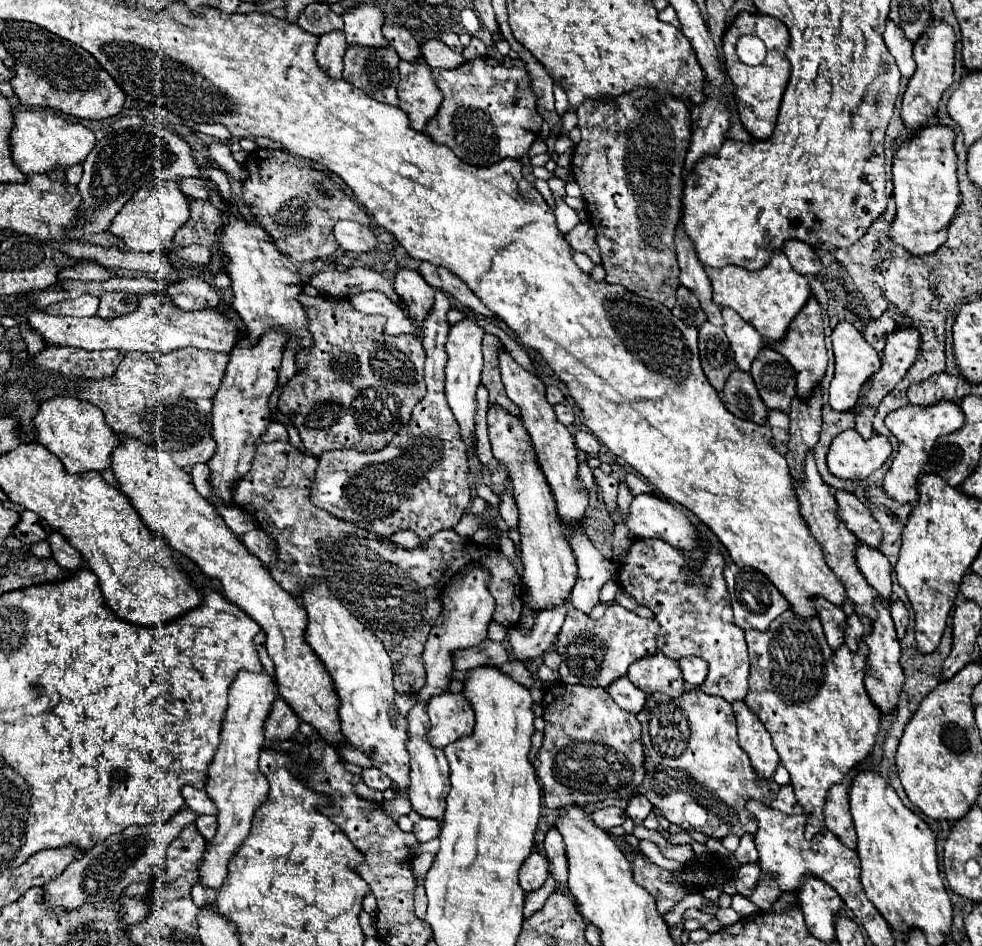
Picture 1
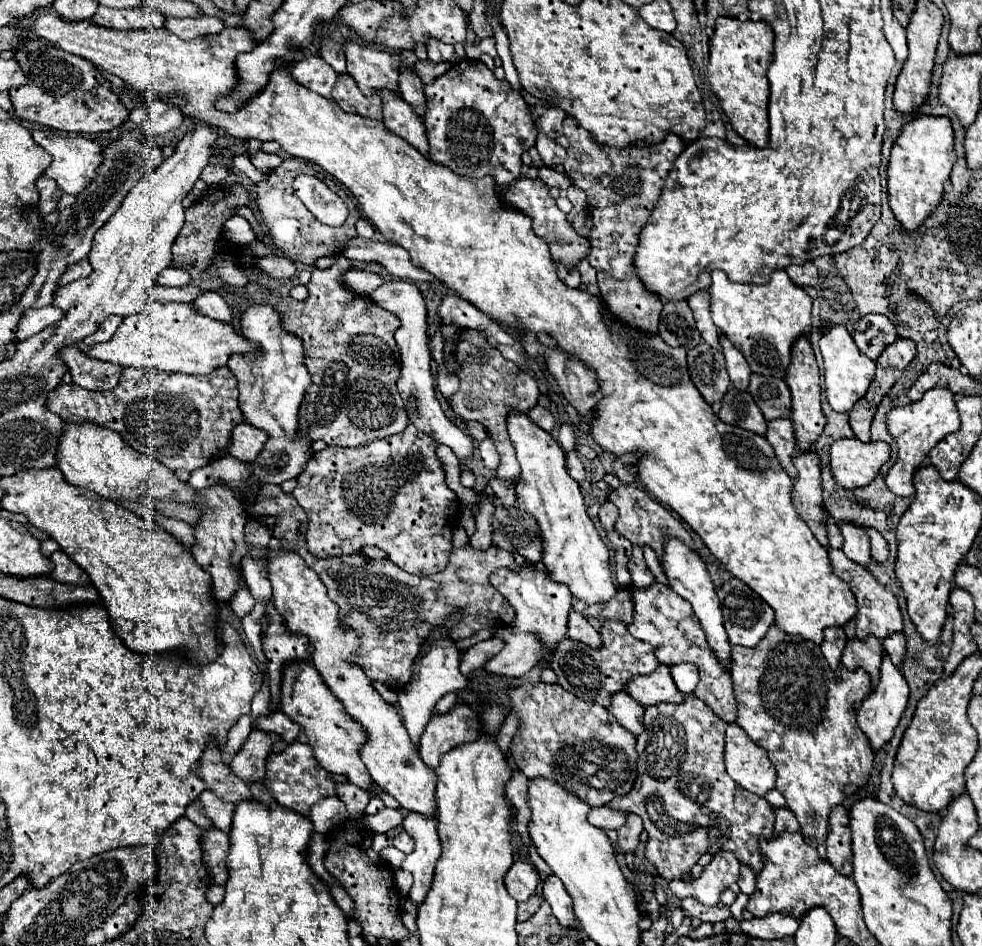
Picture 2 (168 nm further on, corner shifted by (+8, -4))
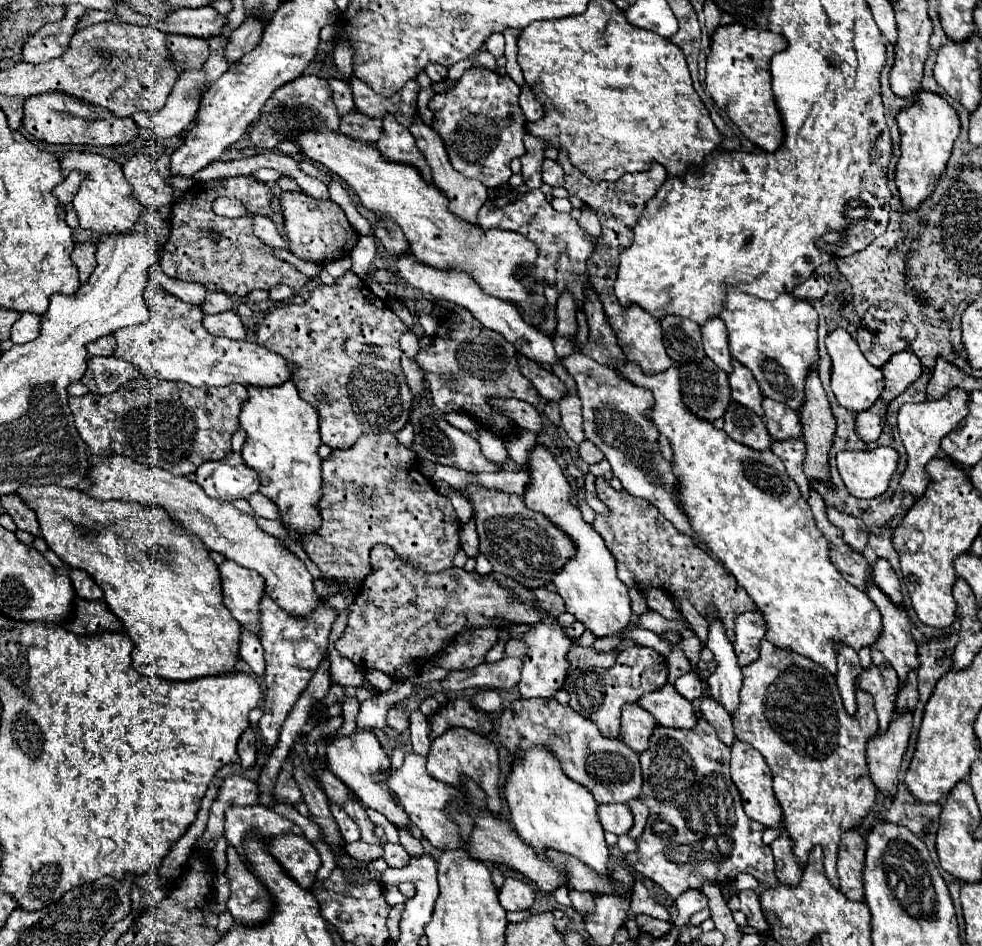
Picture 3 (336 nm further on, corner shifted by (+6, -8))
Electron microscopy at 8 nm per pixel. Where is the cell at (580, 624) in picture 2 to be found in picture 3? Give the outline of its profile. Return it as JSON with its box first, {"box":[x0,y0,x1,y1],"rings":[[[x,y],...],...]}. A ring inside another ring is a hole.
{"box":[568,645,616,669],"rings":[[[572,645],[570,653],[568,653],[568,661],[574,669],[588,669],[588,667],[612,667],[616,661],[614,653],[596,653],[590,647],[580,647],[580,645]]]}

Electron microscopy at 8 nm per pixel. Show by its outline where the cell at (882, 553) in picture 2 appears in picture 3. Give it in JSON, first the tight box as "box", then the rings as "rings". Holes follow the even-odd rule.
{"box":[874,559,904,605],"rings":[[[876,559],[876,563],[874,563],[874,583],[878,585],[878,589],[886,597],[890,597],[890,601],[894,605],[902,605],[904,597],[902,597],[902,589],[900,589],[900,579],[896,577],[896,573],[892,571],[892,567],[886,559]]]}

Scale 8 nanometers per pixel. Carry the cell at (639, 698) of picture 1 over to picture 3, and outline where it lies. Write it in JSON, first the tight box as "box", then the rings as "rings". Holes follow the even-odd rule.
{"box":[620,703,656,753],"rings":[[[628,703],[622,707],[622,729],[620,739],[632,747],[636,753],[644,753],[648,749],[648,741],[656,729],[656,719],[652,713],[642,709],[638,703]]]}

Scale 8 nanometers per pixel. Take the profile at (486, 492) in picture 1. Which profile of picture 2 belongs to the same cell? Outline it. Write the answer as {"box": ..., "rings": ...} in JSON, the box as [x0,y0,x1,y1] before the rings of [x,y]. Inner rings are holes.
{"box":[470,497,494,549],"rings":[[[482,497],[480,509],[476,513],[476,533],[470,537],[470,545],[476,549],[488,549],[492,545],[490,517],[494,517],[494,505],[490,497]]]}

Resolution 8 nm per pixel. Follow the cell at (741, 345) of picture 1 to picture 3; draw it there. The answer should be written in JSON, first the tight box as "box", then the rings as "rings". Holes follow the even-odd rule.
{"box":[730,359,764,417],"rings":[[[736,359],[732,361],[734,365],[734,371],[730,375],[730,389],[732,389],[732,399],[748,409],[752,409],[758,417],[764,415],[764,409],[762,409],[762,393],[758,389],[758,383],[754,381],[752,373],[740,365]]]}

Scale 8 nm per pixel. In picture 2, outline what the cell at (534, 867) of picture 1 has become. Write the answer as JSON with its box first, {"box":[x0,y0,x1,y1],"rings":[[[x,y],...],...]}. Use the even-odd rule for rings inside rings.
{"box":[504,861,540,901],"rings":[[[516,861],[508,869],[508,873],[504,877],[504,883],[506,883],[508,893],[516,901],[526,901],[530,895],[536,893],[538,885],[540,885],[540,875],[538,875],[538,871],[530,863]]]}

